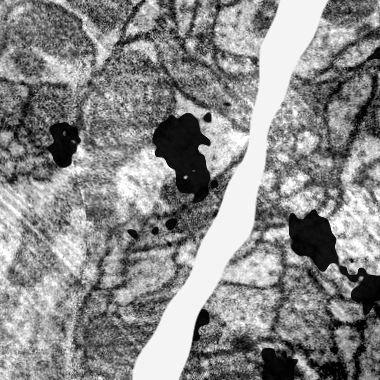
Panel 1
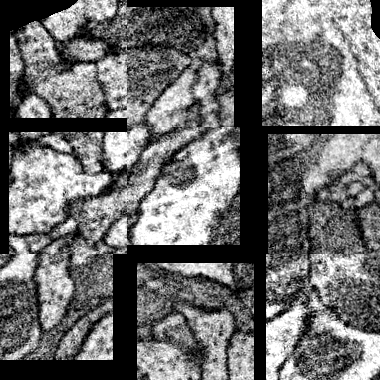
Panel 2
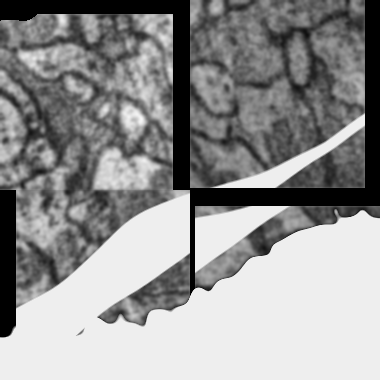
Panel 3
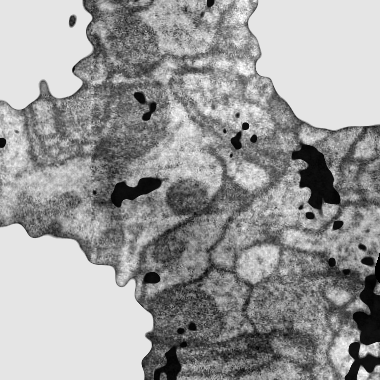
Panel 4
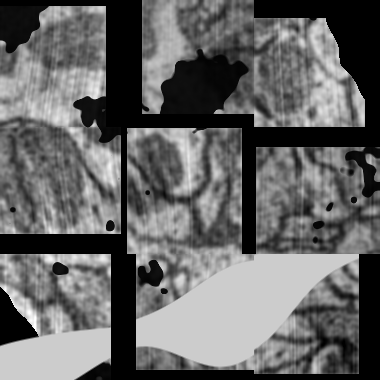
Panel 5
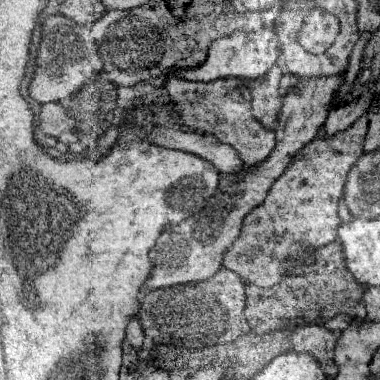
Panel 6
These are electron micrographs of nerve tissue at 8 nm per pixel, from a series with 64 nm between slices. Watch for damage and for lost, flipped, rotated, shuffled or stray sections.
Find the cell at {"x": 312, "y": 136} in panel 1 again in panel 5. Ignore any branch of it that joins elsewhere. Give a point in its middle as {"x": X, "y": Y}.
{"x": 297, "y": 327}

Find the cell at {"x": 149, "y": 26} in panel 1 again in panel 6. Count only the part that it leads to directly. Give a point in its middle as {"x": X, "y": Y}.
{"x": 140, "y": 44}

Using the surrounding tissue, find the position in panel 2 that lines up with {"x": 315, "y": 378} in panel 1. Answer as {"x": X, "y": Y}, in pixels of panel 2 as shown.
{"x": 48, "y": 37}

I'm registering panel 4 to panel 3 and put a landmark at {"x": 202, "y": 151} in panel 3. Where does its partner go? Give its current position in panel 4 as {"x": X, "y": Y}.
{"x": 199, "y": 232}

